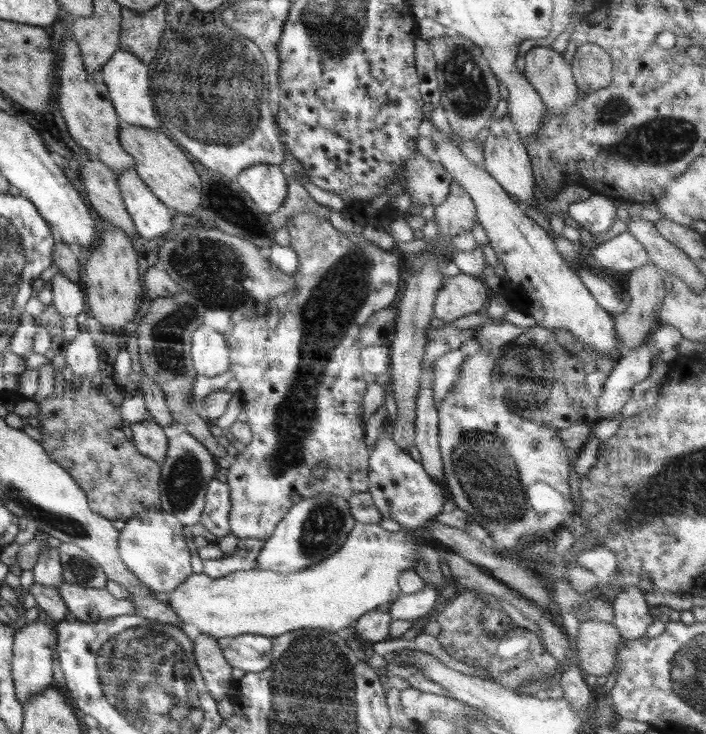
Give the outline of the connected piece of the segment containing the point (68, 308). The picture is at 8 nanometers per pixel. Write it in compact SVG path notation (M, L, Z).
M58 271L52 278L52 305L63 316L77 317L84 308L84 293L80 285L72 282L63 272Z

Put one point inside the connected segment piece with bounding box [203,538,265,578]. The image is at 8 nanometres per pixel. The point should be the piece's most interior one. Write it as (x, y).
(244, 558)

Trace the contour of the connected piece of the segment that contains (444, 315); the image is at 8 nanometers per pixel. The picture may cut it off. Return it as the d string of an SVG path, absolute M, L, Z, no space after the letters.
M464 273L445 277L436 293L434 317L445 323L453 323L460 317L470 318L486 304L490 295L491 290L482 277Z

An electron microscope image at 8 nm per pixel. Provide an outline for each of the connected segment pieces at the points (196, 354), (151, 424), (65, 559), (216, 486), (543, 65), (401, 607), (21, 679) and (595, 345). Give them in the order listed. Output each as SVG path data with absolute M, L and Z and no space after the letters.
M199 326L191 336L191 358L198 375L214 376L230 366L229 348L224 336L208 326Z
M149 418L139 423L132 423L130 428L136 448L144 456L152 458L162 466L169 445L164 429Z
M61 543L57 550L65 582L76 584L80 588L105 589L108 578L100 566L78 545Z
M212 479L205 492L205 505L199 522L214 536L221 538L230 533L229 514L231 509L230 487Z
M549 48L531 49L526 55L527 62L524 68L523 76L529 81L529 84L540 94L544 105L554 114L568 114L568 108L574 106L578 94L574 76L571 72L571 63L566 62L562 54Z
M426 585L418 593L401 594L388 610L392 622L396 620L412 620L424 617L434 609L441 588L438 585Z
M37 619L32 624L25 624L15 635L15 660L13 661L13 681L15 682L16 700L24 708L24 702L34 694L46 692L55 685L52 677L52 653L56 650L57 630L53 626Z
M439 129L432 132L430 138L435 142L436 153L432 156L433 160L438 161L463 189L471 196L477 211L477 220L484 228L488 240L497 256L504 264L506 275L501 278L501 291L509 300L512 308L530 314L538 326L555 331L566 329L573 336L578 338L584 346L589 346L602 355L614 357L619 360L619 338L616 336L614 316L606 312L597 303L592 293L584 286L580 277L572 270L557 251L553 237L536 224L523 208L519 208L511 196L502 188L498 181L480 169L472 161L469 161L461 152L459 144L455 144L454 139L448 139Z

